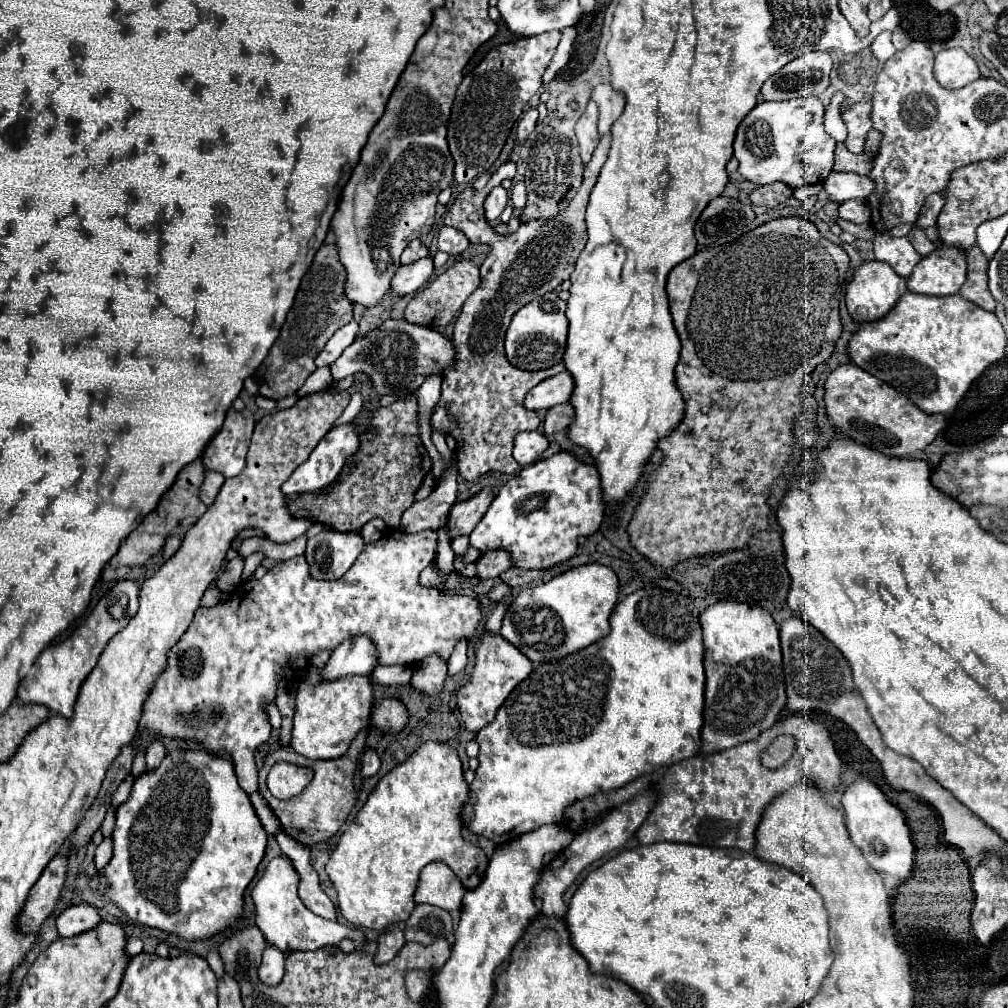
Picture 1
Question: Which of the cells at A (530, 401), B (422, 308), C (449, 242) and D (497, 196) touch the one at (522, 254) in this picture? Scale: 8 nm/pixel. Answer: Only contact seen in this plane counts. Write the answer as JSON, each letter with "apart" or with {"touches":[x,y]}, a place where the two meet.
{"A":{"touches":[535,386]},"B":{"touches":[472,291]},"C":{"touches":[459,230]},"D":{"touches":[484,201]}}

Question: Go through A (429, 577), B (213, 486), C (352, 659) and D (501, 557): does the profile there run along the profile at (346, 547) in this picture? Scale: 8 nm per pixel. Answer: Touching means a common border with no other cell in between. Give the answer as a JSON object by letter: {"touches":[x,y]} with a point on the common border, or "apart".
{"A":"apart","B":"apart","C":"apart","D":"apart"}

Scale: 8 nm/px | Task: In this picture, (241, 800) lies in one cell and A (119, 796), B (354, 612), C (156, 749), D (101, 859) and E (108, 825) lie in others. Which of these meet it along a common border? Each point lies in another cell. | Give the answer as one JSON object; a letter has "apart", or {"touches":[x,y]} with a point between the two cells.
{"A":{"touches":[128,795]},"B":{"touches":[236,776]},"C":{"touches":[159,764]},"D":{"touches":[110,857]},"E":{"touches":[114,823]}}

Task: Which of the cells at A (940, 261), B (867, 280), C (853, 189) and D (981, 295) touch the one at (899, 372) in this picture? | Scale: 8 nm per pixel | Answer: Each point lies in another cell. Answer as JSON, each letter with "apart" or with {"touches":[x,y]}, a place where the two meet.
{"A":{"touches":[931,295]},"B":{"touches":[888,311]},"C":"apart","D":{"touches":[974,303]}}

